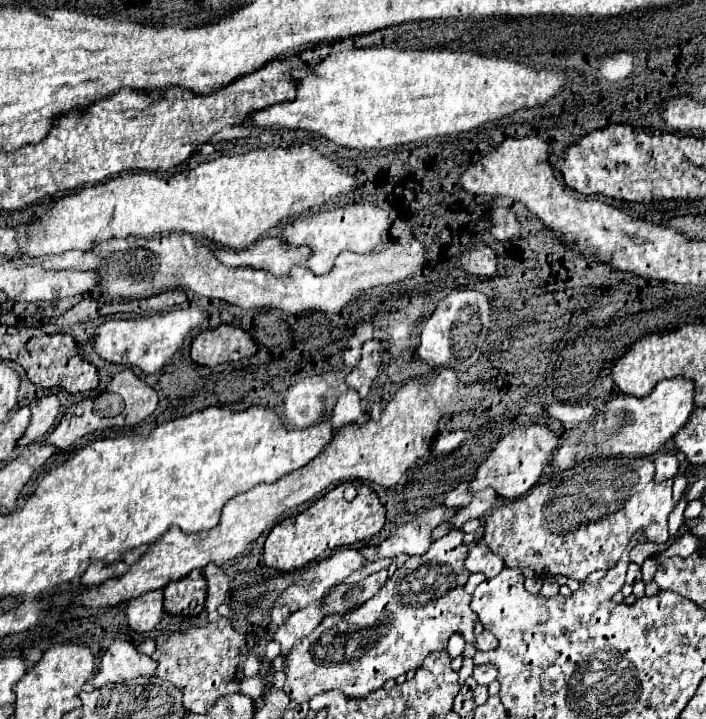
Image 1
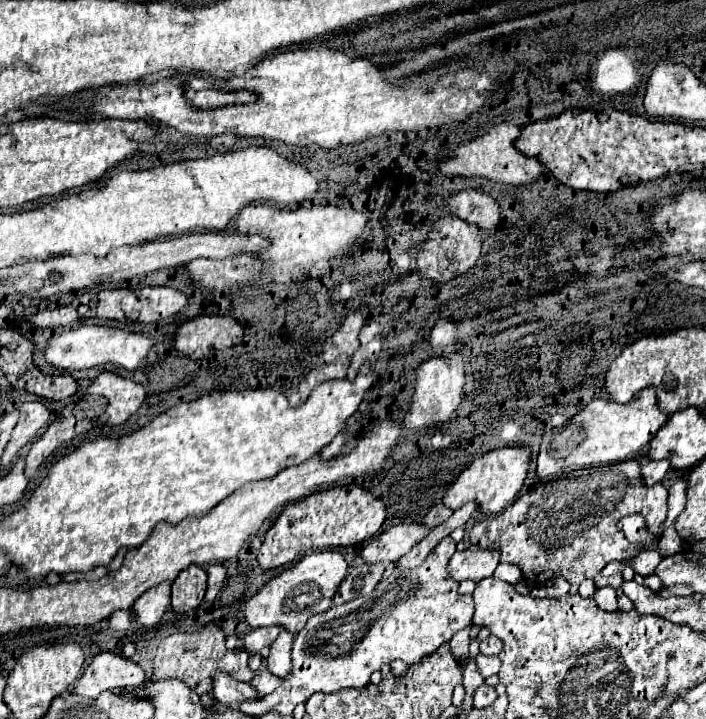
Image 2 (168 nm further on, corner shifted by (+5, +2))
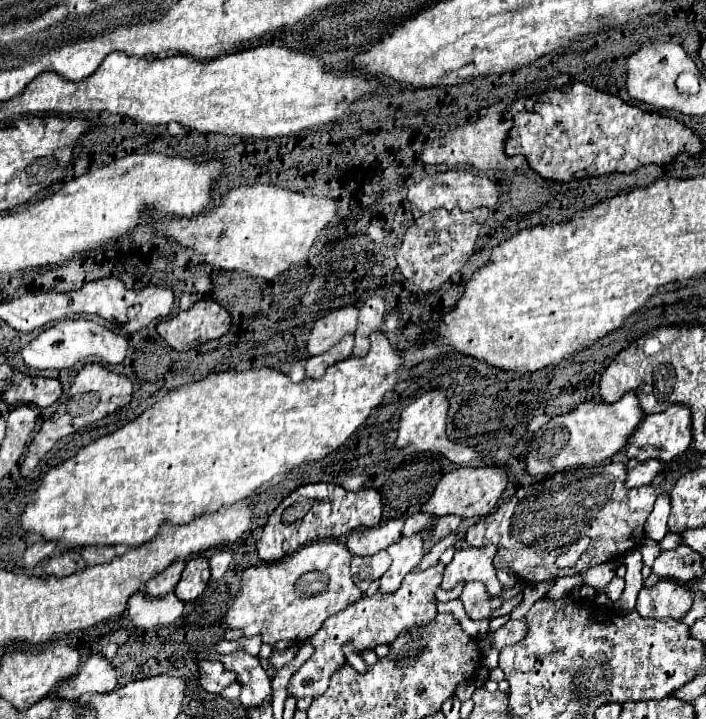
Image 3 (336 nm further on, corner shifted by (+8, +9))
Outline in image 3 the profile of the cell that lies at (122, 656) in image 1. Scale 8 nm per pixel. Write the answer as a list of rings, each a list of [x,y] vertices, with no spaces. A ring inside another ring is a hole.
[[[92,654],[76,676],[64,680],[56,694],[64,700],[78,700],[84,694],[104,694],[112,692],[116,688],[116,670],[110,666],[110,662],[100,656]]]

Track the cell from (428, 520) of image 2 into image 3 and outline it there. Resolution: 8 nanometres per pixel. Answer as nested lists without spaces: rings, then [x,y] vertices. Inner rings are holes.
[[[418,512],[418,514],[412,514],[412,516],[408,516],[406,518],[406,522],[404,522],[404,528],[402,528],[402,534],[404,536],[410,536],[410,534],[416,534],[416,532],[420,532],[420,530],[424,530],[428,524],[432,524],[432,516],[426,516],[426,514],[422,514],[422,512]]]

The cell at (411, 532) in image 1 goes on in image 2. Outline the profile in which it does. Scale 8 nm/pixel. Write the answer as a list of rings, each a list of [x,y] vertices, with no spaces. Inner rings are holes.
[[[423,523],[395,525],[389,531],[377,535],[369,545],[365,545],[361,549],[361,557],[365,559],[365,563],[395,561],[395,559],[407,555],[407,551],[411,551],[411,547],[415,543],[419,543],[423,537],[427,537],[429,531],[431,529],[423,527]]]

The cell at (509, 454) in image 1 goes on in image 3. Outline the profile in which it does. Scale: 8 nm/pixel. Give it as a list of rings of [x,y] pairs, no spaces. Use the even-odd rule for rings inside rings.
[[[496,466],[458,468],[458,470],[452,470],[452,472],[448,472],[440,478],[440,482],[438,482],[436,490],[432,492],[430,500],[422,506],[422,512],[438,516],[438,518],[450,516],[450,514],[456,514],[456,516],[462,516],[462,518],[488,516],[496,508],[506,484],[508,484],[508,476],[506,476],[504,468],[496,468]]]

